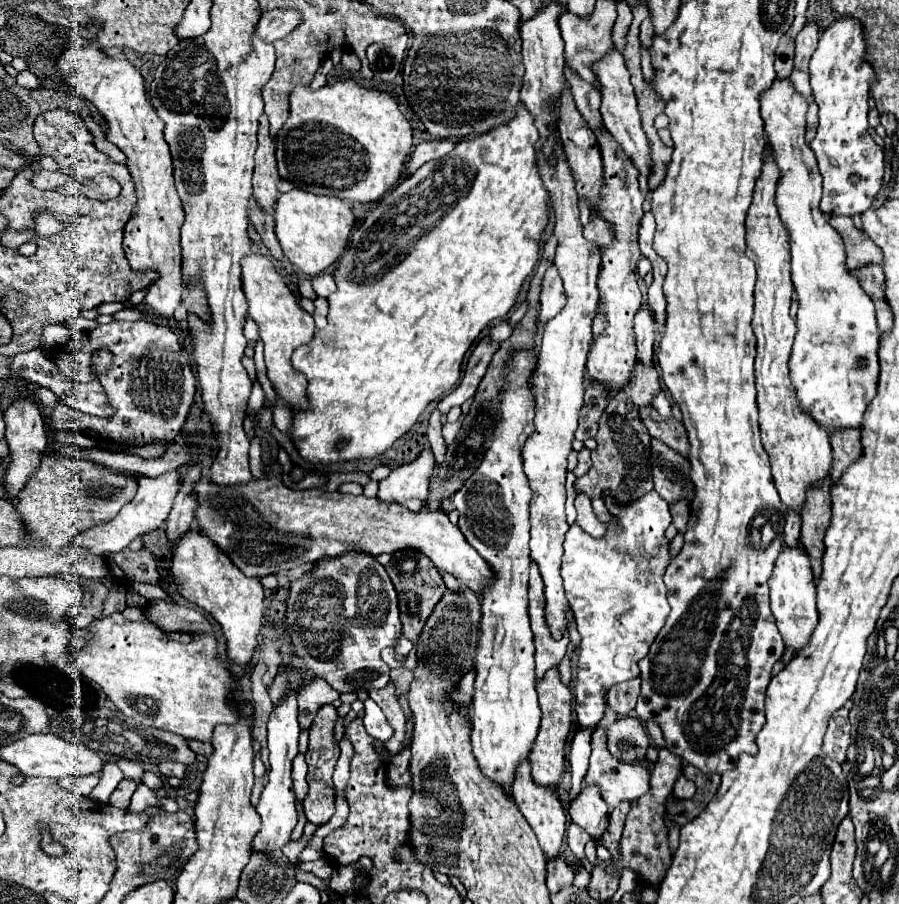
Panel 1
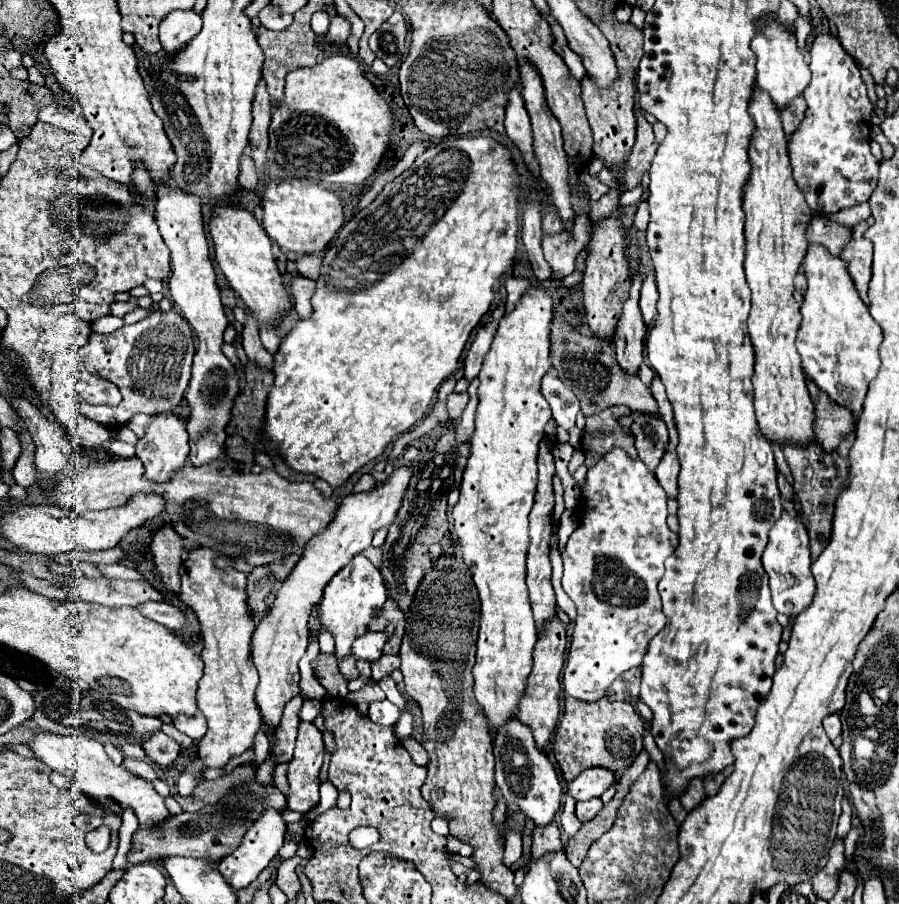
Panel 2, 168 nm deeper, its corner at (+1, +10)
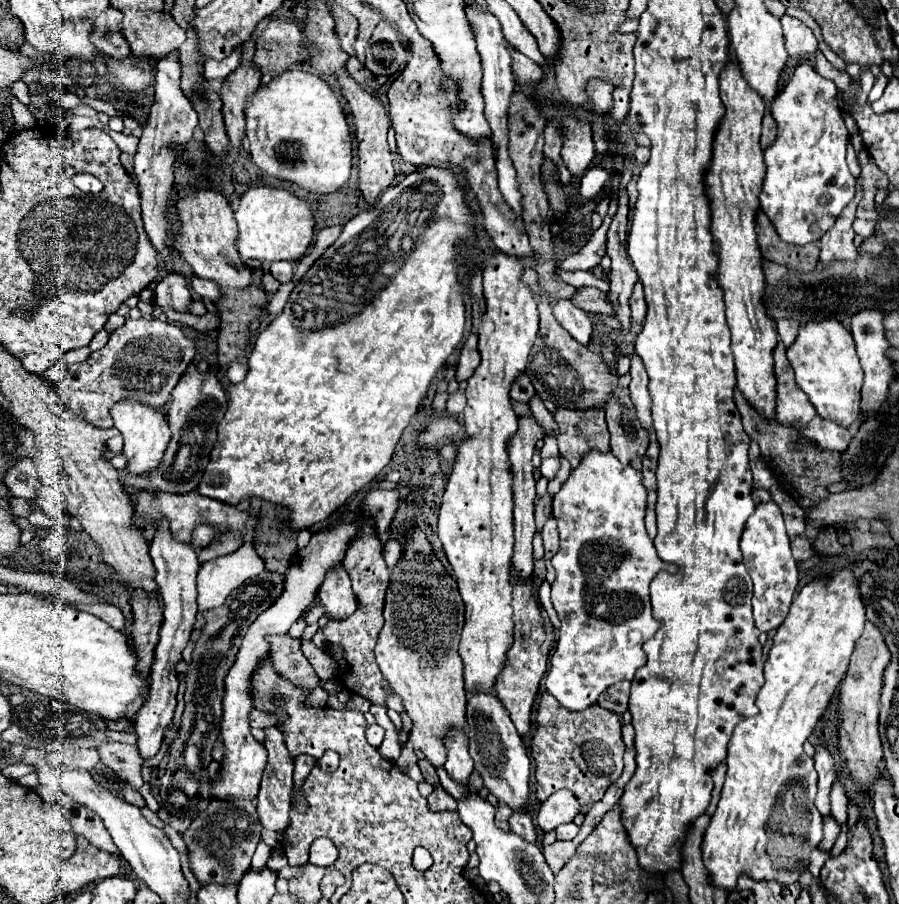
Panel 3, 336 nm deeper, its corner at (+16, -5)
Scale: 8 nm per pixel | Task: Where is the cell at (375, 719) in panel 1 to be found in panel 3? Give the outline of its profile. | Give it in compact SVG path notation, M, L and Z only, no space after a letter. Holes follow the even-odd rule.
M378 724L368 726L368 730L366 730L366 738L368 738L368 742L370 742L374 748L378 748L378 746L382 744L382 740L384 740L384 728L380 728Z

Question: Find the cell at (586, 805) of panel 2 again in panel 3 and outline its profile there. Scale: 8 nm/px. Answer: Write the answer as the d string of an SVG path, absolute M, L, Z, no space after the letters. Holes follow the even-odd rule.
M574 822L562 824L560 828L556 828L556 840L572 840L578 834L578 826Z

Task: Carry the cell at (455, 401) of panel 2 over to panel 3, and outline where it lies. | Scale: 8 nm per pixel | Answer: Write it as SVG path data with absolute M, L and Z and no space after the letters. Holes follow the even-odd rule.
M458 390L454 394L450 394L448 398L448 412L452 416L458 416L466 406L466 396L465 393L461 390Z

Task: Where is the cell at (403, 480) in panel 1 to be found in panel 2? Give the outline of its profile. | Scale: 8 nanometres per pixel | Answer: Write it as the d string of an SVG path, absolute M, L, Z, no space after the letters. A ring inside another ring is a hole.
M399 465L393 469L387 481L375 485L371 491L347 495L337 507L331 525L309 541L303 557L291 571L289 579L279 587L269 617L265 617L257 625L251 641L251 659L259 671L259 685L255 699L263 713L265 723L271 723L273 727L279 725L283 705L291 697L301 693L299 659L305 655L309 645L309 615L323 595L323 585L327 585L329 579L343 565L347 565L347 561L353 555L361 553L365 547L371 545L371 539L377 529L389 527L395 521L395 515L403 501L403 493L407 491L407 483L411 481L411 473L413 473L411 465Z

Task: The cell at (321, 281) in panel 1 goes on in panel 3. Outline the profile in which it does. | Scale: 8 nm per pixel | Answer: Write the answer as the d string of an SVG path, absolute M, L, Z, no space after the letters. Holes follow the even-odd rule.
M276 262L276 264L272 264L270 274L278 282L290 282L292 280L292 264L290 262Z

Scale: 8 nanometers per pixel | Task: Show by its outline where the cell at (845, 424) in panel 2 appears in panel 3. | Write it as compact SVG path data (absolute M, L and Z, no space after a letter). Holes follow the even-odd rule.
M782 342L774 348L774 374L776 374L776 418L782 424L808 424L816 410L812 408L808 396L798 388L794 380L792 366L786 358L786 348Z

